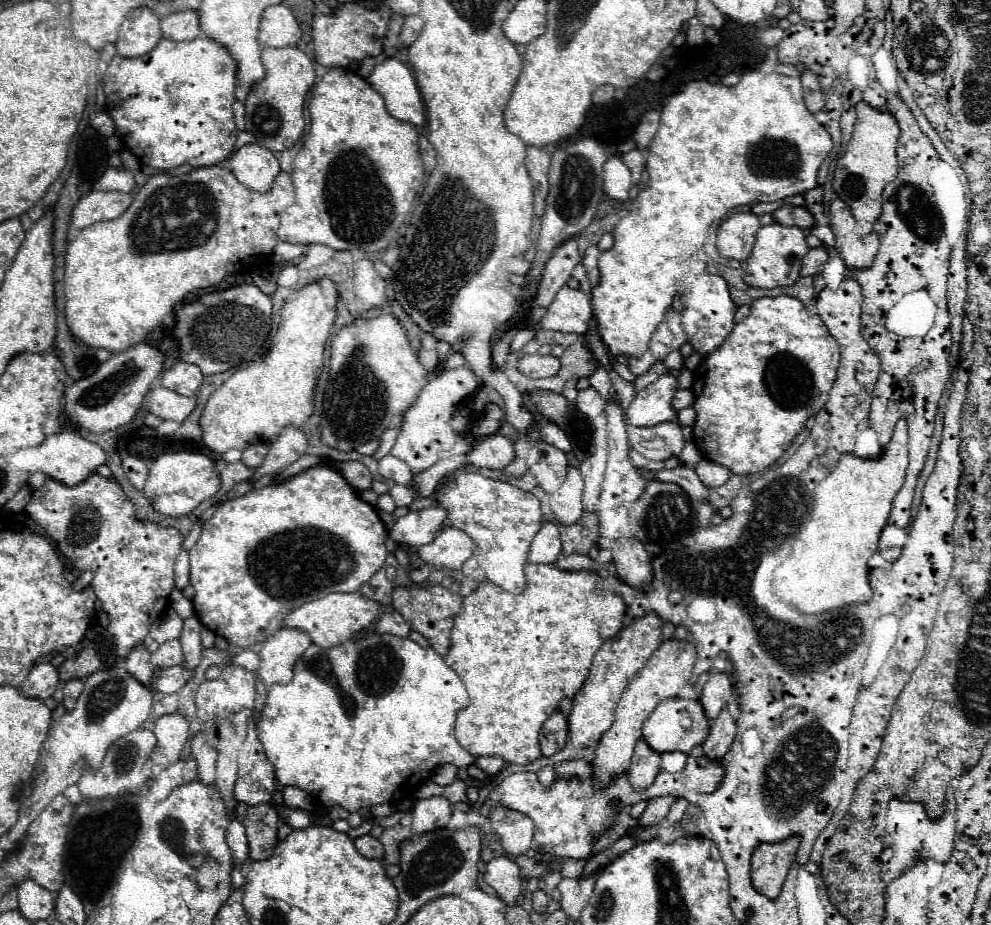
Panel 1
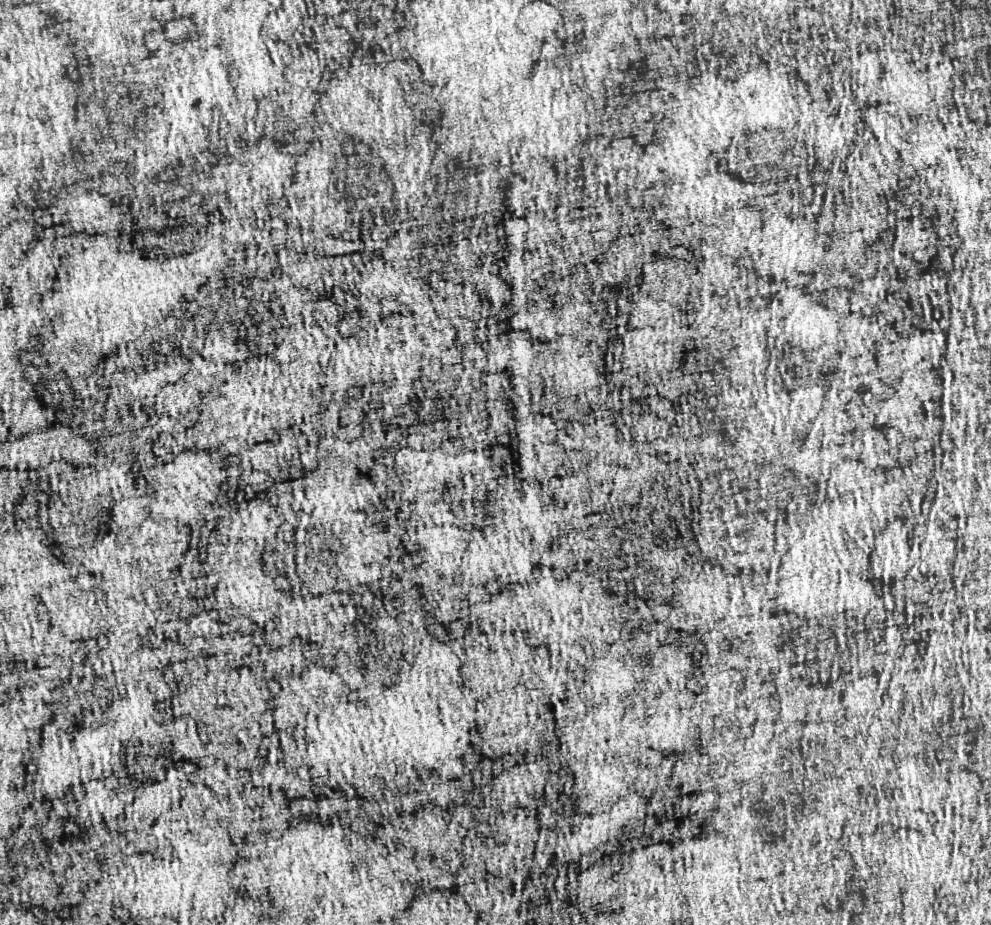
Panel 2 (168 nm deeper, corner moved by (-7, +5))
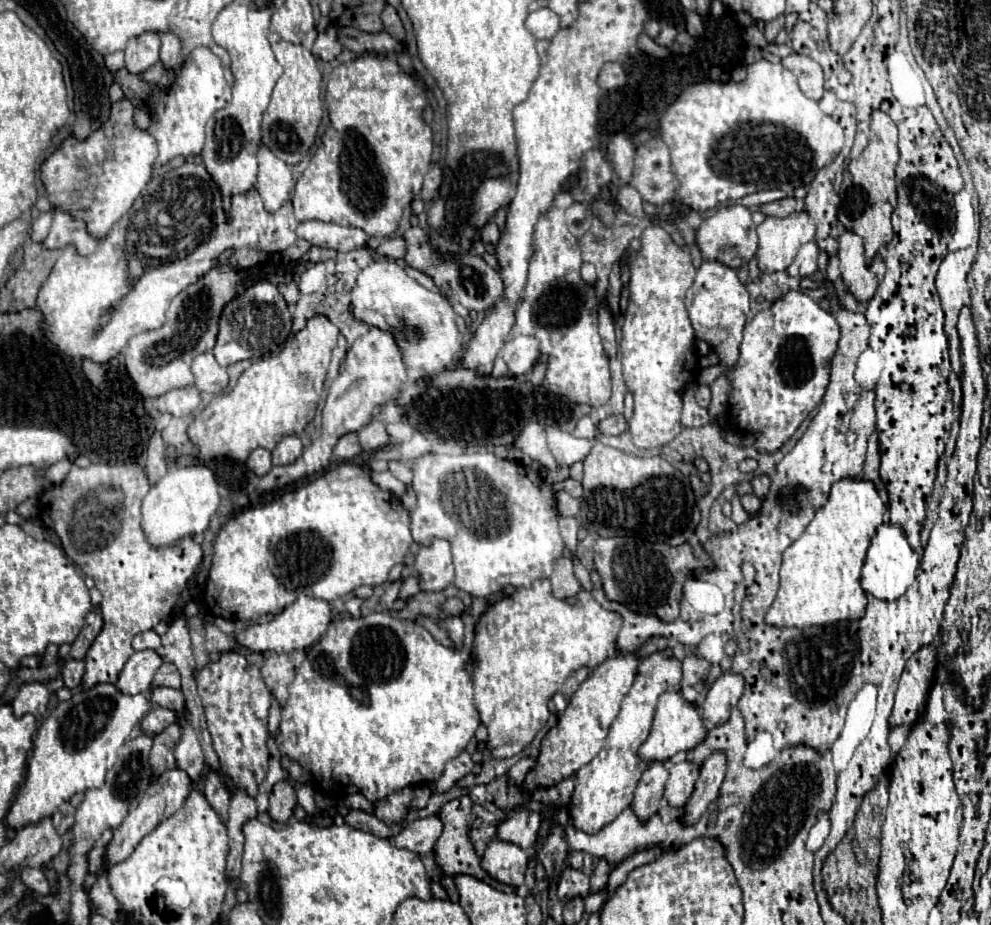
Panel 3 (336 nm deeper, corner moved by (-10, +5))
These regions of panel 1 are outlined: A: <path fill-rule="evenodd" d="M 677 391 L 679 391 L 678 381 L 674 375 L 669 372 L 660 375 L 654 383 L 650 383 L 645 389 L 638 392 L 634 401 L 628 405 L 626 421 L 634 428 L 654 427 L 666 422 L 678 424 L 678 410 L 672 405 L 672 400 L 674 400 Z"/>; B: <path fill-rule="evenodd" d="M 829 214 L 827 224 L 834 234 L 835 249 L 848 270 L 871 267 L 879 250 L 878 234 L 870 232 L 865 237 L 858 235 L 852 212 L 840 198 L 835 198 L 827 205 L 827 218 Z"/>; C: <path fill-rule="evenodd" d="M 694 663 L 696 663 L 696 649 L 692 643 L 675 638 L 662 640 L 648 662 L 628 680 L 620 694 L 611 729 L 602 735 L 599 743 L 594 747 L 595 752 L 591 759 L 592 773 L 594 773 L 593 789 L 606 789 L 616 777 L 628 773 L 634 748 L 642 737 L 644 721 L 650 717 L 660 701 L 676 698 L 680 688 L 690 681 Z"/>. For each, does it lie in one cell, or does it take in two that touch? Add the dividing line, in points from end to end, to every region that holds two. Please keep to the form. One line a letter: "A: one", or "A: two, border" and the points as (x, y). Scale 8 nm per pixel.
A: one
B: one
C: one

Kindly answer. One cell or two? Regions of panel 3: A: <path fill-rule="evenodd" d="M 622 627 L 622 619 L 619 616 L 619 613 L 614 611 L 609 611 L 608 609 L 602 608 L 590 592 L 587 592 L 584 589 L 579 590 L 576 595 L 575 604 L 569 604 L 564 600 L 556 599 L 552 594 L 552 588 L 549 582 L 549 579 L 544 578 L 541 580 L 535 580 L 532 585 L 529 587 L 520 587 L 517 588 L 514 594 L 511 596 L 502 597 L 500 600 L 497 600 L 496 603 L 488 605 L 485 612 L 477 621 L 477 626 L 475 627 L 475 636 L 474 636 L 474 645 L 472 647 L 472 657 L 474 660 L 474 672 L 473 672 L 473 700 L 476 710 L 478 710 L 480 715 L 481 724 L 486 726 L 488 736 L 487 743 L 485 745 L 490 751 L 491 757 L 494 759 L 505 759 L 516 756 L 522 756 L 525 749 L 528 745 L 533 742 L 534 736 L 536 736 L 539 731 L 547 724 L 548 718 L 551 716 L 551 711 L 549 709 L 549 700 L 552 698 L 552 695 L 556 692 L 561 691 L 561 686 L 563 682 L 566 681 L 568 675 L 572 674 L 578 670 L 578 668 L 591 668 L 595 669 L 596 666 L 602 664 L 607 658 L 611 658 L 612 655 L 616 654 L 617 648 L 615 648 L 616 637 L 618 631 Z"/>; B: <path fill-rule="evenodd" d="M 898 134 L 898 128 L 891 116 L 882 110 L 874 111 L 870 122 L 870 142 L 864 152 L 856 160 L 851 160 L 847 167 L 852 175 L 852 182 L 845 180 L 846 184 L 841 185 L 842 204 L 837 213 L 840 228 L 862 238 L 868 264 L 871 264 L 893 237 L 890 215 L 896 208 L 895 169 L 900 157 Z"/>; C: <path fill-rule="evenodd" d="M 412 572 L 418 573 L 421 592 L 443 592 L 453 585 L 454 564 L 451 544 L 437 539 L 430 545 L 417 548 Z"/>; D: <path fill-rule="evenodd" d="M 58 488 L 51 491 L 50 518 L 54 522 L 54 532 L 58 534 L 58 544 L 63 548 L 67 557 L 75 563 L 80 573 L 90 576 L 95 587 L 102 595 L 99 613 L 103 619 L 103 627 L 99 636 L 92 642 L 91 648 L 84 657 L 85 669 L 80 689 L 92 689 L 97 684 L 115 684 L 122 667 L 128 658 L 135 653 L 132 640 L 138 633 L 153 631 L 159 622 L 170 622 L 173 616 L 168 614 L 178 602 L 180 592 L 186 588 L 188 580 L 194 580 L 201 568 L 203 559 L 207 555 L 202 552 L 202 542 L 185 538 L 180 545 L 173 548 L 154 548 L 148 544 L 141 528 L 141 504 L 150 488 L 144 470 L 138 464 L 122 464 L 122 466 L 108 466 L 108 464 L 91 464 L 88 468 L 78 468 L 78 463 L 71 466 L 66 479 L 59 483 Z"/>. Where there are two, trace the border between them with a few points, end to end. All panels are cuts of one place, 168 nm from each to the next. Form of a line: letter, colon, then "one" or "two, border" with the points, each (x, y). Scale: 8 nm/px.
A: one
B: one
C: one
D: one

